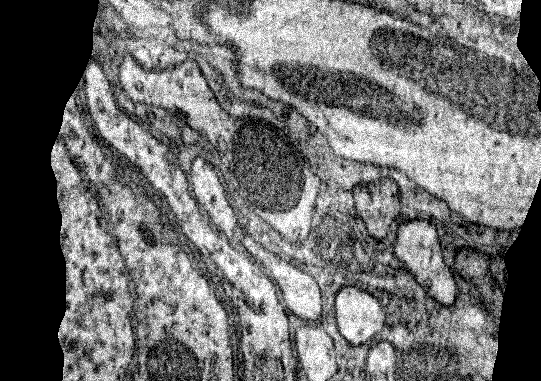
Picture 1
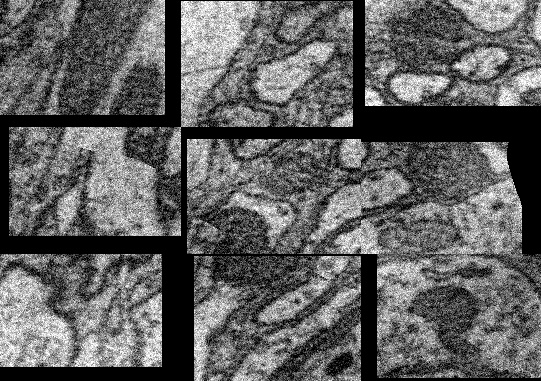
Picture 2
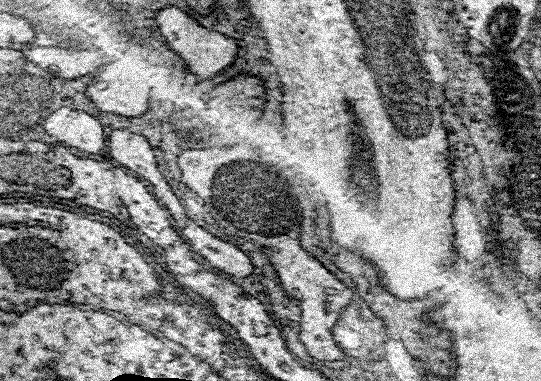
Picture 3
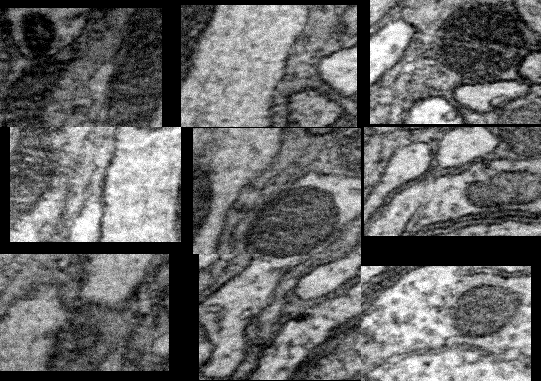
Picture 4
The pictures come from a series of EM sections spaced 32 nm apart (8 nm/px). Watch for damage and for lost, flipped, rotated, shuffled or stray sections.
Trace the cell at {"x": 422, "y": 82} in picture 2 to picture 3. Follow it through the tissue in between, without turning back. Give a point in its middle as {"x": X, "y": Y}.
{"x": 71, "y": 64}

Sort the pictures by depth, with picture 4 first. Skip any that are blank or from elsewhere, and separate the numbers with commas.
4, 3, 1, 2

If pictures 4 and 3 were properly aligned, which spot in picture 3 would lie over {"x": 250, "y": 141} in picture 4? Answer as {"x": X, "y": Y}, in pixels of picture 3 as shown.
{"x": 314, "y": 134}

